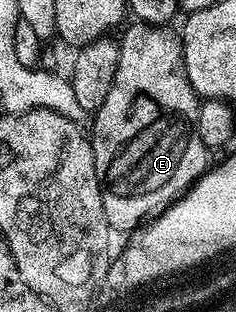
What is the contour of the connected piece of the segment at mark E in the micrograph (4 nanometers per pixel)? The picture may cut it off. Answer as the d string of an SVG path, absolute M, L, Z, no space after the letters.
M138 21L130 22L124 28L125 36L119 39L121 52L111 93L107 93L107 101L103 101L101 108L92 116L95 173L101 186L105 221L112 230L113 227L124 233L138 230L146 221L160 215L178 197L184 196L210 166L210 148L197 136L195 126L199 96L185 72L181 40L169 30L168 26L153 26Z

